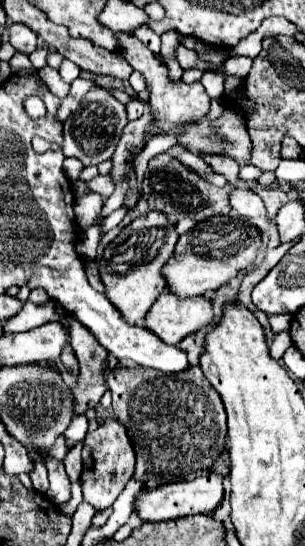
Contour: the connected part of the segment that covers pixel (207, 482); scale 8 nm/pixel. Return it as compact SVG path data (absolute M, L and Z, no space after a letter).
M205 473L205 475L197 475L193 479L187 479L187 481L145 487L145 489L141 489L141 493L135 495L133 509L141 521L155 523L155 521L167 521L167 519L175 519L175 517L197 515L197 513L211 513L221 499L223 499L223 477L215 475L215 473Z

